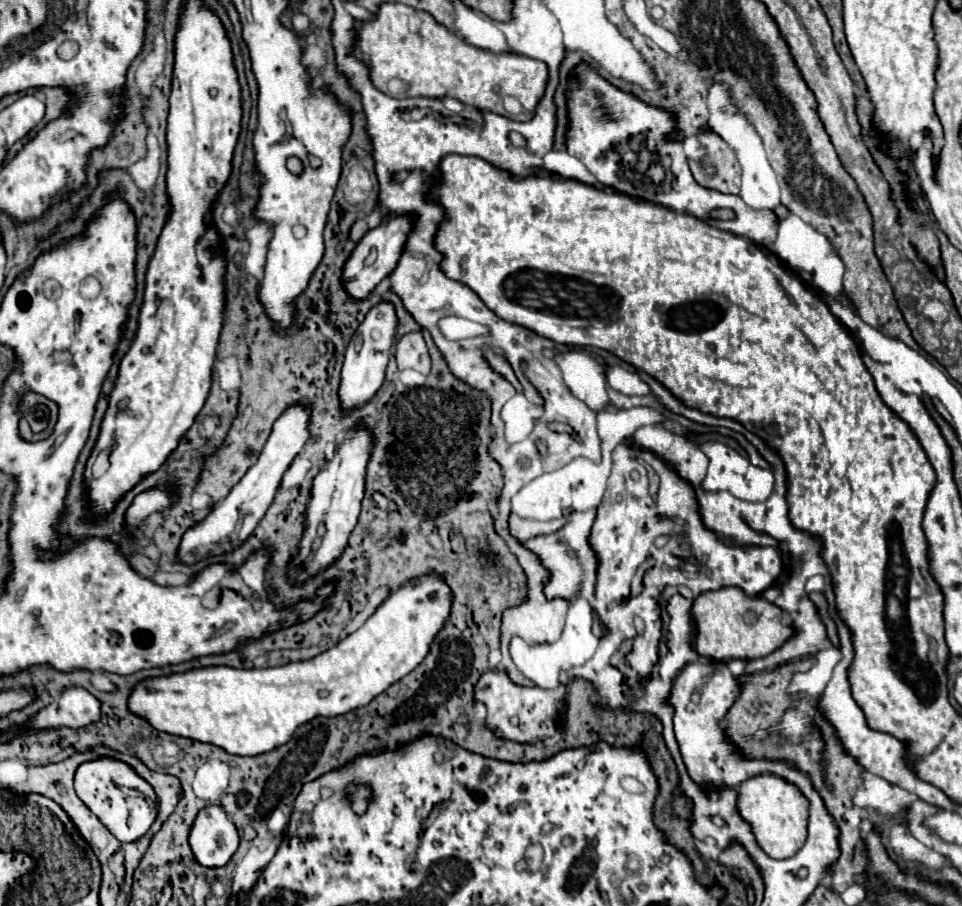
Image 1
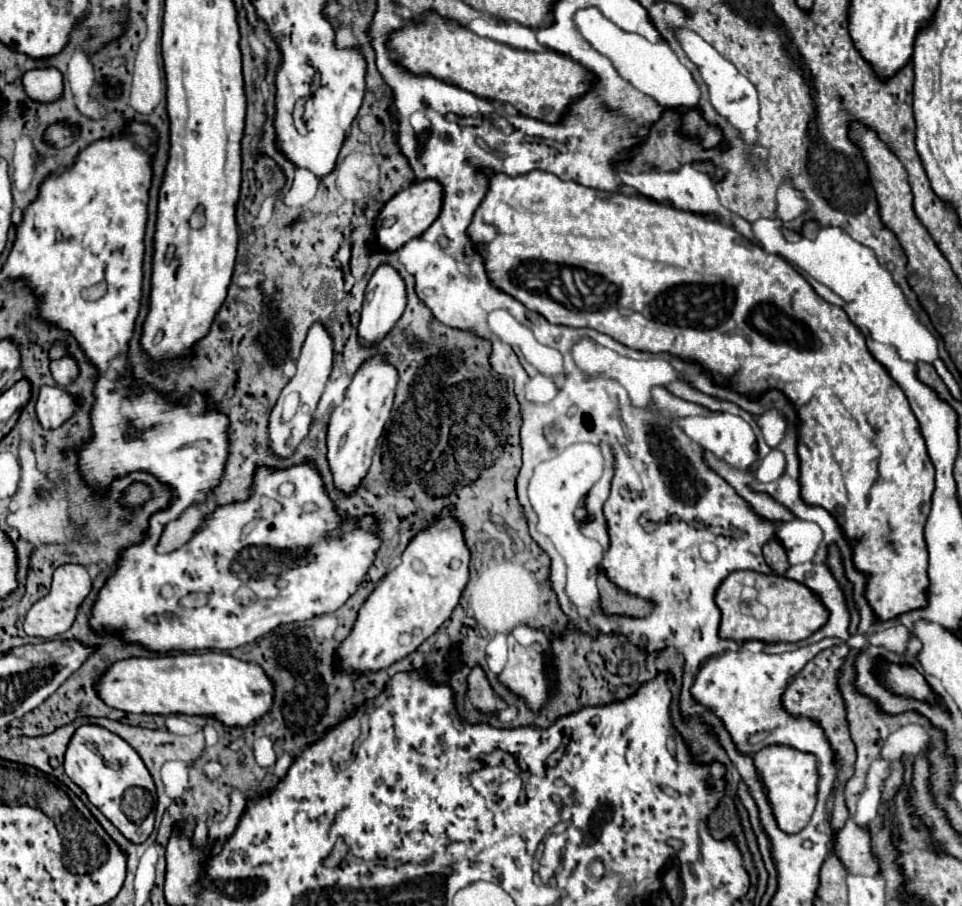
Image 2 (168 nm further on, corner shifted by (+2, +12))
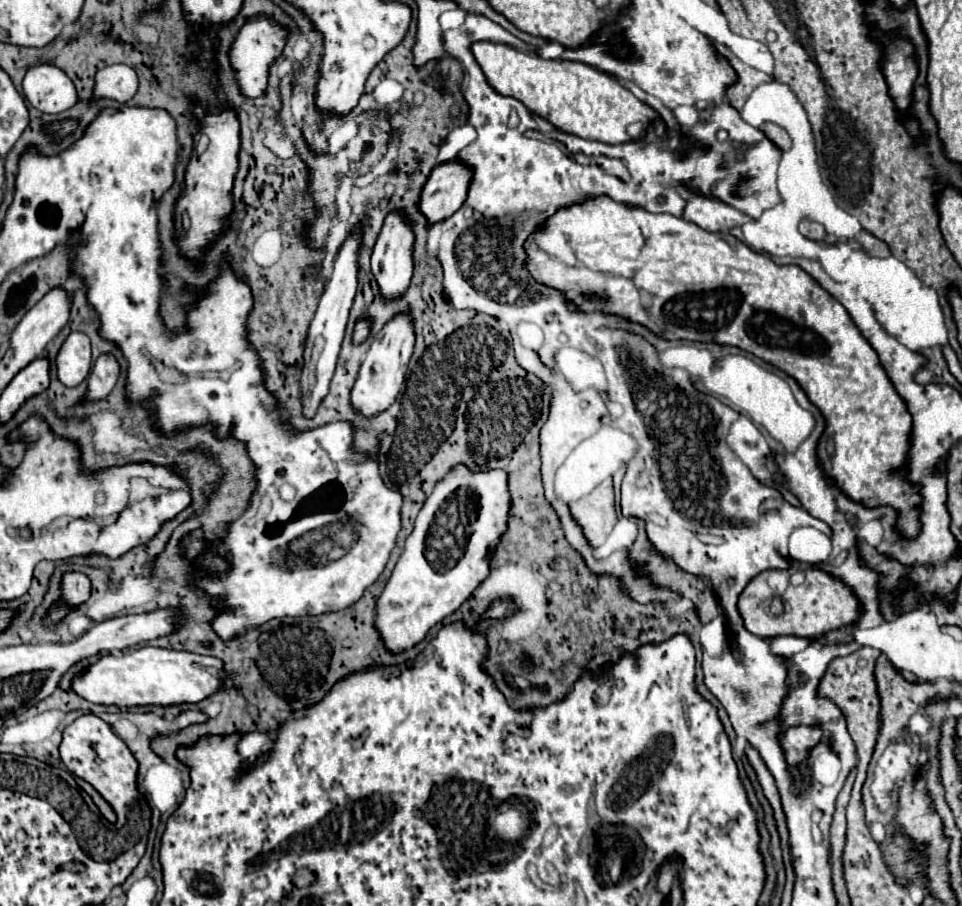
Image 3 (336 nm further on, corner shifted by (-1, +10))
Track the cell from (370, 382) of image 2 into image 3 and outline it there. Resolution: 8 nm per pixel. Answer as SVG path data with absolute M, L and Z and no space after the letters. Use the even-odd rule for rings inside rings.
M405 312L393 316L379 330L377 338L371 342L371 348L365 354L359 378L351 390L351 404L355 410L359 410L361 414L377 414L387 410L395 402L401 384L405 382L405 372L409 358L413 354L413 346L415 346L415 324L411 314Z

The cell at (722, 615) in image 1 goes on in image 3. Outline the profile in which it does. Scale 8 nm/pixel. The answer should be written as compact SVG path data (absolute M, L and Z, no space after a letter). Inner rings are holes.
M805 568L805 582L801 586L787 584L779 590L779 570L765 570L763 574L755 576L747 590L743 590L739 598L739 612L745 620L747 630L763 638L775 636L805 636L805 638L819 638L829 630L837 630L849 626L861 618L861 604L851 586L847 586L837 576L819 570L819 568ZM779 592L779 608L773 606Z

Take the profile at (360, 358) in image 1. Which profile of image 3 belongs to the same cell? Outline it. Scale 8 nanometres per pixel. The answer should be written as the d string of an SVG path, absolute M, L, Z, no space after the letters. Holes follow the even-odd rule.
M391 210L383 222L383 228L379 232L379 238L377 238L373 254L371 254L371 272L387 300L401 296L411 282L413 246L415 246L415 234L413 234L409 220L403 216L401 210Z

